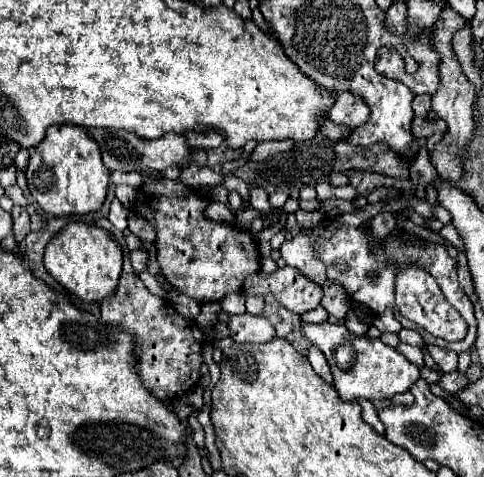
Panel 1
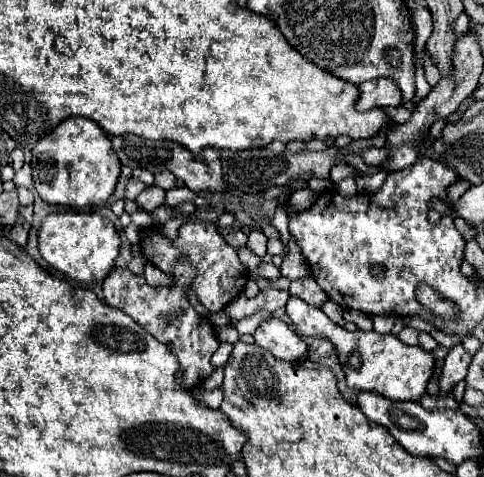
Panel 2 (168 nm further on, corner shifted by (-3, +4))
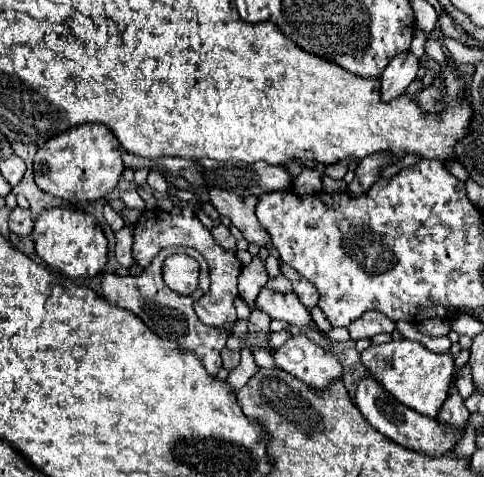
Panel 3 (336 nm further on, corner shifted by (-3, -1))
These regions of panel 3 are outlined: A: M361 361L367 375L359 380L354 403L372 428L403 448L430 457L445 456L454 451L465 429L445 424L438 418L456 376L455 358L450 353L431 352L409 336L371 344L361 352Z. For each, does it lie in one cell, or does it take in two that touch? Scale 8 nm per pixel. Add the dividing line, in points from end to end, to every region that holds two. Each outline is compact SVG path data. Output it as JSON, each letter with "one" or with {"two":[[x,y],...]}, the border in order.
{"A":{"two":[[367,375],[370,375],[398,401],[424,415],[437,417]]}}

